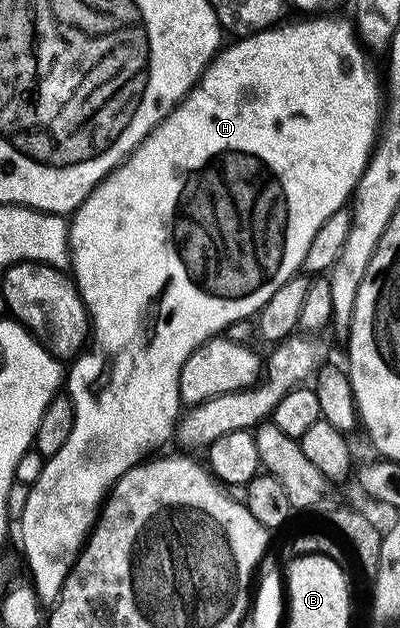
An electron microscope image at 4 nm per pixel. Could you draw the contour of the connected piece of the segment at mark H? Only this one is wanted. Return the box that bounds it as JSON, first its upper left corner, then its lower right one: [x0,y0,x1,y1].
[19,16,383,608]

